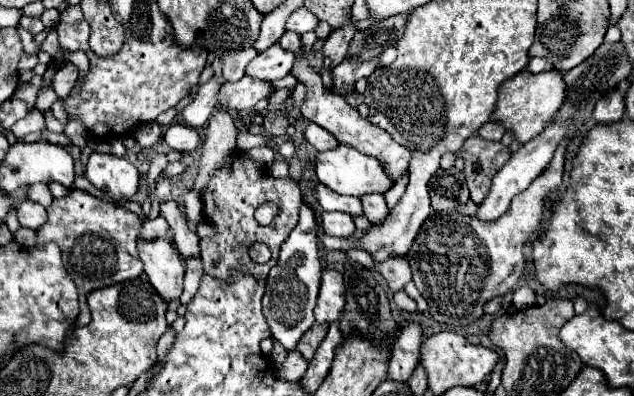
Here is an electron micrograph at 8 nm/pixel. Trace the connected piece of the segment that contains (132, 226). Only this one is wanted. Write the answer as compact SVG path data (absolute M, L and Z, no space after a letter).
M69 191L65 197L53 199L47 213L49 221L37 229L37 243L55 241L59 245L65 269L79 289L81 313L77 325L87 325L91 321L87 295L91 291L135 279L143 273L143 261L137 255L137 235L143 219L129 209L97 199L87 191Z

